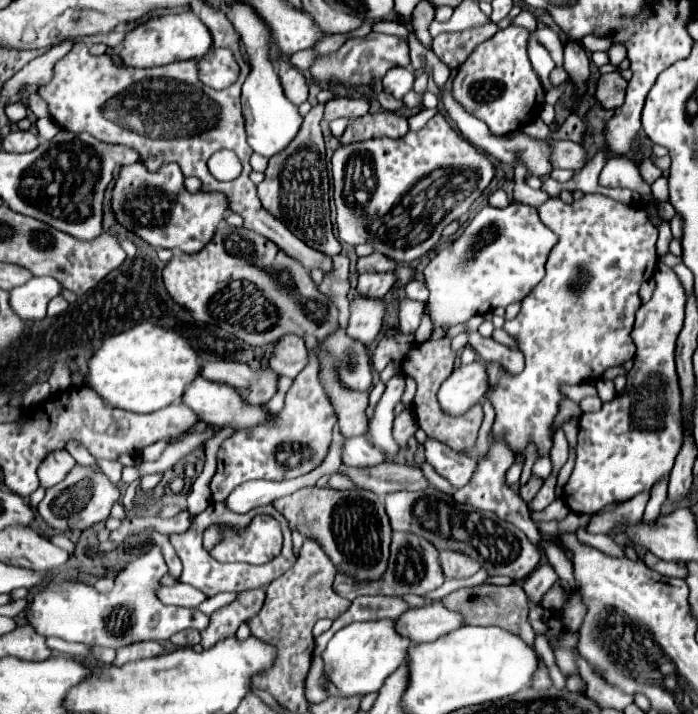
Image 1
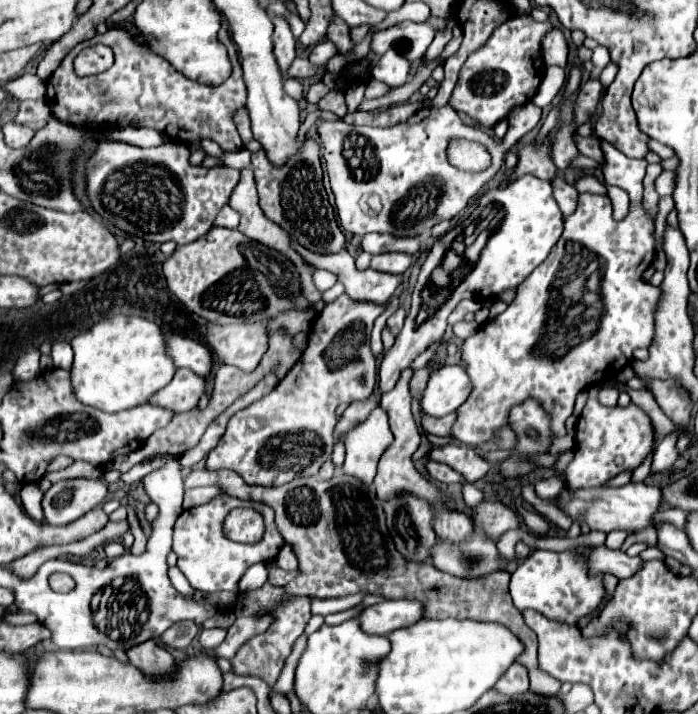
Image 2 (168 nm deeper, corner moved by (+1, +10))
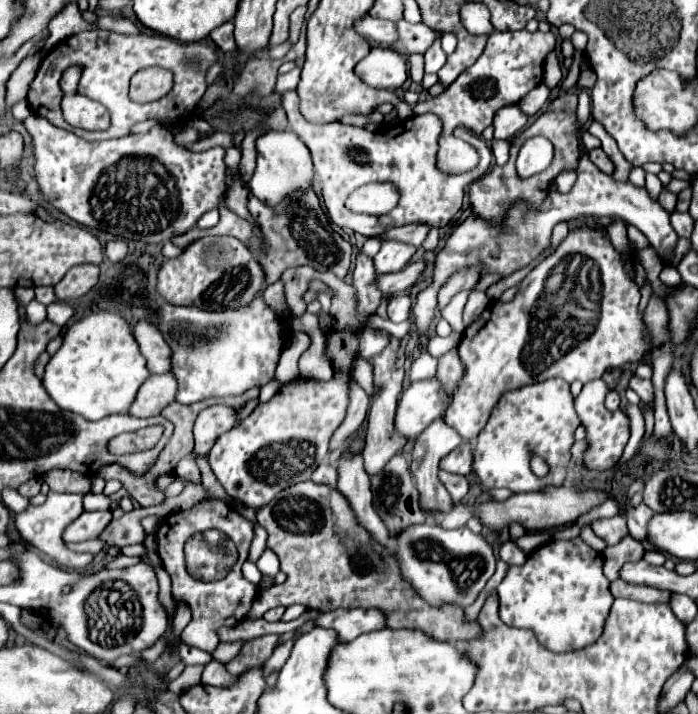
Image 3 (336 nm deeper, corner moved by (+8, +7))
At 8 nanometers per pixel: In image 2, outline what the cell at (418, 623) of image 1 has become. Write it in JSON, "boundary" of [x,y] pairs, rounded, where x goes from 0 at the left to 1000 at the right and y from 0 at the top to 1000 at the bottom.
{"boundary":[[[552,840],[514,857],[511,868],[520,885],[529,888],[557,888],[583,874],[603,868],[606,849],[597,840]]]}

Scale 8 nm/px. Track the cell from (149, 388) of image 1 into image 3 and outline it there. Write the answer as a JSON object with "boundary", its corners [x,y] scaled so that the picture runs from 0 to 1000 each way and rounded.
{"boundary":[[[132,438],[112,452],[106,452],[95,469],[89,486],[80,492],[80,497],[69,506],[66,522],[63,522],[63,542],[69,553],[83,564],[83,570],[95,576],[109,576],[120,587],[138,590],[149,587],[163,578],[183,578],[186,567],[195,559],[195,550],[201,539],[215,528],[215,520],[209,514],[209,503],[201,494],[198,480],[192,478],[189,458],[163,438]]]}

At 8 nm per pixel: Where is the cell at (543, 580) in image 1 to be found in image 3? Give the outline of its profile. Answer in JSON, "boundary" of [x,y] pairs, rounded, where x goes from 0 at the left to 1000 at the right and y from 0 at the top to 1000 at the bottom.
{"boundary":[[[834,752],[819,758],[788,758],[756,777],[745,794],[731,794],[713,819],[716,867],[731,878],[762,881],[771,898],[788,912],[822,912],[857,895],[877,850],[874,814],[862,803],[860,777],[837,761]]]}

